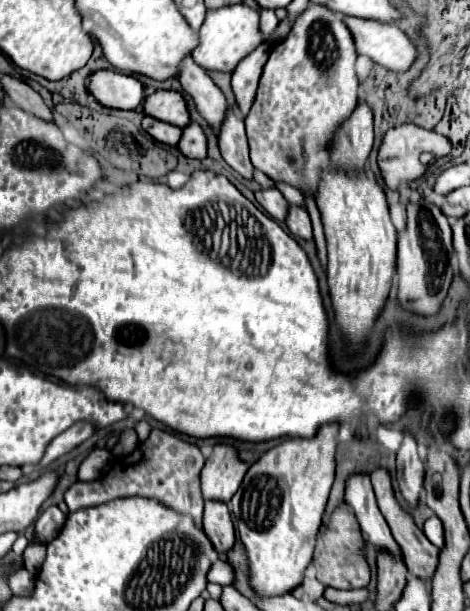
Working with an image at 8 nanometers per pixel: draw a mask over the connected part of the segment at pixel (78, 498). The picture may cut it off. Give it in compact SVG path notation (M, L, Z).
M153 430L151 436L141 442L133 454L113 458L109 470L101 478L93 482L75 482L65 492L65 504L69 506L69 512L77 512L81 508L107 504L117 498L147 496L149 500L157 500L165 508L191 516L193 524L197 528L203 528L203 498L199 492L199 472L203 464L205 458L195 444L181 440L173 432Z

